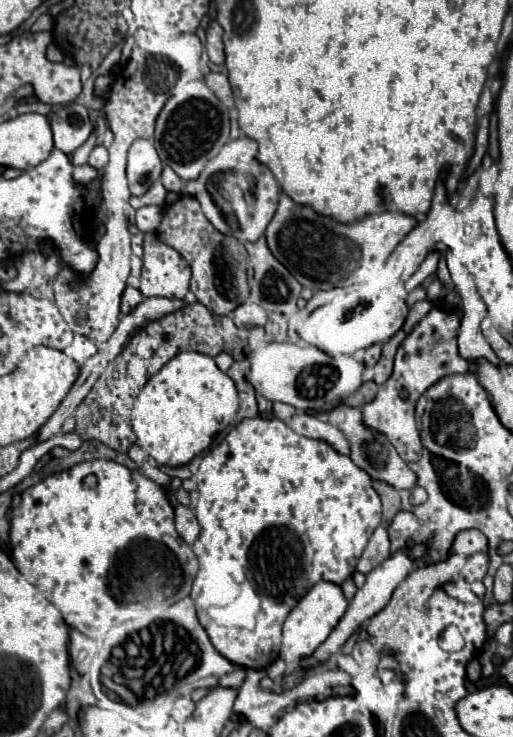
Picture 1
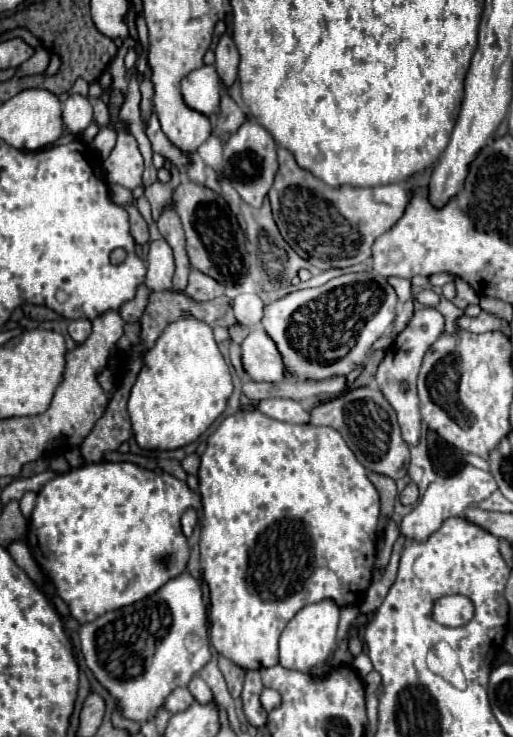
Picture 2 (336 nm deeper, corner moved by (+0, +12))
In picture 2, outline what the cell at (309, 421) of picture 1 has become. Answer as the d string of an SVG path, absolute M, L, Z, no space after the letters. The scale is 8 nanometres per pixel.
M286 398L260 400L258 410L264 412L266 416L274 418L274 420L280 420L280 422L290 422L290 424L306 424L306 422L310 422L308 410L296 400L286 400Z

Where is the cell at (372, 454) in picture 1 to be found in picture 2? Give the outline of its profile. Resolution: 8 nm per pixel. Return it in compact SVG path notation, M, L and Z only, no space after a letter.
M364 386L364 388L356 388L356 390L346 390L342 396L318 404L312 412L310 412L310 422L314 426L332 426L336 428L342 438L346 440L346 444L350 446L350 450L354 454L358 454L358 462L372 472L390 476L390 478L400 478L406 462L410 458L410 450L406 446L406 442L400 436L400 426L396 422L394 416L394 408L390 408L390 404L384 400L384 396L374 388L374 386Z

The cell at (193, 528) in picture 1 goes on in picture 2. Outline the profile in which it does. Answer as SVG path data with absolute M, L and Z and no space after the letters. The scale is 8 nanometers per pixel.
M186 510L184 512L184 516L182 516L182 532L184 532L184 536L186 538L190 538L192 536L192 530L194 530L194 526L196 526L196 522L198 522L198 516L196 516L196 510Z

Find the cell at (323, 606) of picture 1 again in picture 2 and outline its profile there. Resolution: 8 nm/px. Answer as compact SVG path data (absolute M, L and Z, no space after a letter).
M324 598L316 604L304 606L284 628L280 636L280 664L284 668L294 668L300 672L308 672L316 664L324 664L334 646L336 646L336 630L338 630L340 608L332 598Z

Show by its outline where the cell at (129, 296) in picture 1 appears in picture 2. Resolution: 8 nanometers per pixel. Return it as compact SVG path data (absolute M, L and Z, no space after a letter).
M140 284L138 290L136 290L136 296L120 308L120 316L122 316L126 322L138 322L140 316L142 316L142 312L144 312L144 308L146 308L148 294L150 294L150 290L148 290L144 284Z

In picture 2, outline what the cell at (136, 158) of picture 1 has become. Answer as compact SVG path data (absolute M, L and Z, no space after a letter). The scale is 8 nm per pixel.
M118 130L116 146L112 154L104 160L104 172L108 182L120 184L128 190L134 190L142 184L144 158L140 154L136 138L130 132Z

